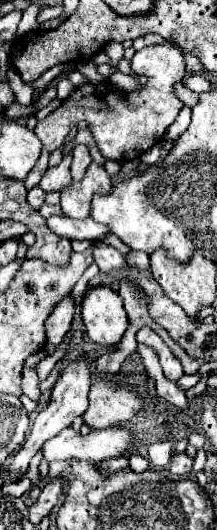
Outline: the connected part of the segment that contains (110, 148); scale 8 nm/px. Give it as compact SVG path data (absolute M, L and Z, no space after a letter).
M148 46L136 51L131 59L131 68L137 75L149 77L148 84L140 86L136 92L122 92L106 82L84 84L78 86L72 96L64 100L54 112L50 112L44 120L38 120L38 128L34 128L34 132L42 142L42 154L36 162L36 168L32 168L32 172L28 172L28 176L24 178L26 190L38 186L42 174L49 168L50 155L62 146L68 132L72 132L72 128L76 128L76 122L80 120L88 122L88 128L92 130L102 156L116 162L140 158L148 148L162 140L166 128L176 120L178 112L184 106L172 90L172 86L180 82L186 74L184 56L176 46Z

